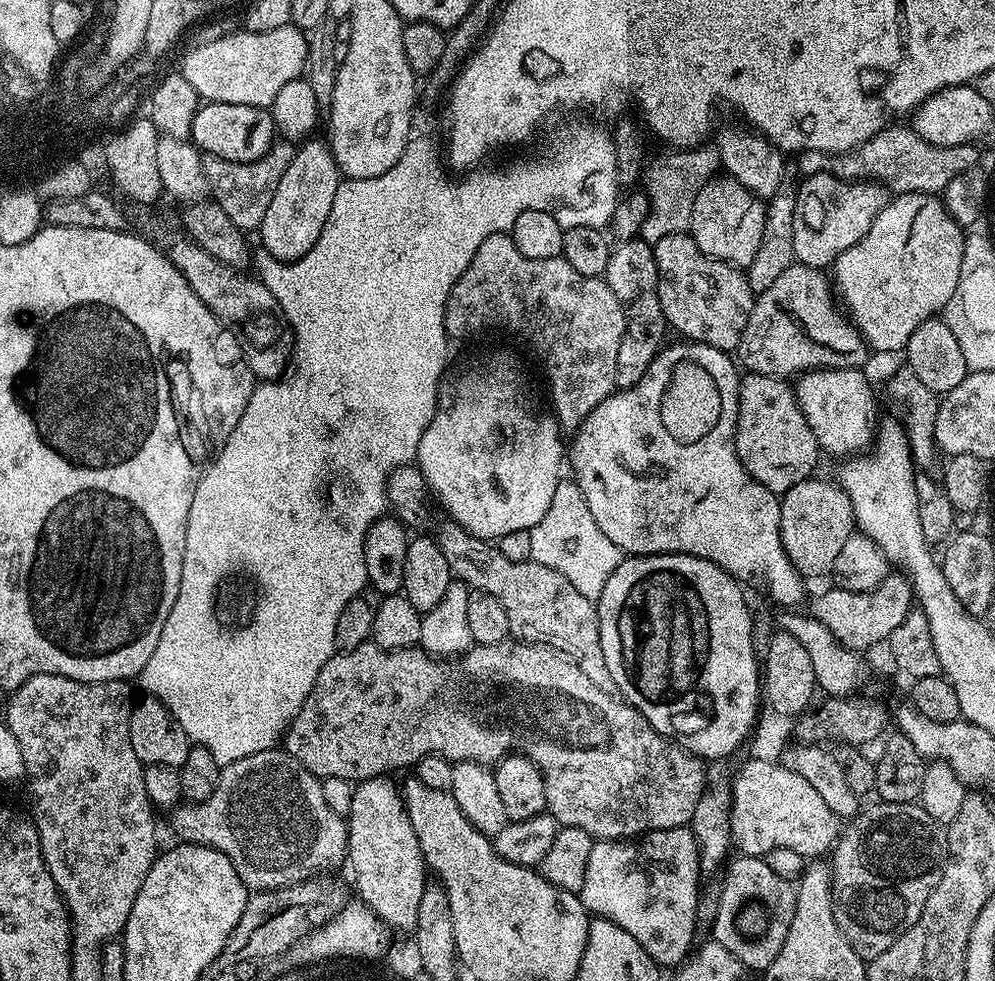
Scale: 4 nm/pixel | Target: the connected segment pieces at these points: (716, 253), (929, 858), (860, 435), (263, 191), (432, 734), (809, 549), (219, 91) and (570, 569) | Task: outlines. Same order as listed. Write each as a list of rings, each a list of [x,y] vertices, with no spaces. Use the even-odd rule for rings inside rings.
[[[716,174],[708,180],[694,198],[690,235],[698,242],[698,250],[715,260],[747,269],[762,246],[762,230],[766,215],[765,201],[755,196],[742,182],[727,174]]]
[[[876,802],[873,808],[865,807],[847,821],[834,847],[831,849],[830,867],[832,869],[832,909],[838,922],[838,930],[850,942],[850,946],[864,961],[878,958],[922,914],[922,906],[926,906],[926,898],[938,886],[938,878],[942,878],[944,861],[948,858],[948,837],[945,829],[937,820],[930,818],[926,810],[915,804],[885,804]]]
[[[814,368],[810,372],[802,372],[794,380],[794,391],[796,401],[802,410],[802,414],[806,418],[806,422],[810,422],[810,430],[814,430],[814,438],[820,443],[821,449],[825,453],[828,452],[832,456],[840,456],[839,458],[852,458],[857,454],[863,453],[865,450],[871,449],[874,443],[876,429],[878,427],[878,419],[876,420],[876,392],[872,389],[872,384],[868,381],[867,371],[858,368]]]
[[[276,142],[261,160],[249,164],[230,164],[221,162],[216,156],[204,156],[204,173],[208,179],[208,192],[211,199],[226,212],[235,226],[243,230],[259,229],[260,223],[273,201],[278,182],[282,179],[291,159],[294,158],[297,145],[292,142]]]
[[[512,638],[505,640],[503,644],[475,645],[463,656],[451,662],[433,658],[419,646],[389,650],[381,648],[375,642],[363,644],[349,652],[336,652],[326,662],[326,666],[318,670],[318,678],[310,694],[306,694],[298,714],[288,724],[288,729],[282,737],[282,748],[298,762],[302,762],[302,766],[306,766],[306,770],[313,772],[317,778],[333,776],[349,782],[369,780],[388,770],[384,768],[411,769],[421,756],[441,756],[453,762],[468,761],[495,766],[505,756],[519,754],[534,762],[534,766],[538,766],[546,786],[547,811],[556,819],[557,825],[586,830],[586,834],[590,834],[593,841],[635,838],[658,830],[691,825],[694,810],[706,791],[706,783],[704,784],[706,764],[699,756],[693,756],[687,748],[681,748],[675,739],[666,737],[661,732],[655,732],[650,722],[646,722],[642,713],[631,704],[617,698],[611,692],[598,690],[598,686],[594,686],[594,682],[590,682],[590,678],[582,674],[582,670],[574,661],[568,660],[544,644],[526,644]]]
[[[809,478],[780,497],[780,541],[801,577],[828,576],[846,538],[857,531],[854,506],[839,483]]]
[[[291,23],[265,32],[239,30],[216,42],[193,47],[189,52],[182,71],[201,101],[268,108],[286,82],[301,79],[308,63],[308,38]]]
[[[568,478],[561,479],[558,490],[554,490],[554,498],[542,522],[530,529],[530,554],[534,562],[558,570],[558,574],[578,590],[578,594],[586,594],[586,598],[593,602],[599,600],[606,578],[614,574],[622,559],[620,548],[598,530],[598,522],[594,522],[594,514],[590,514],[582,490]]]

